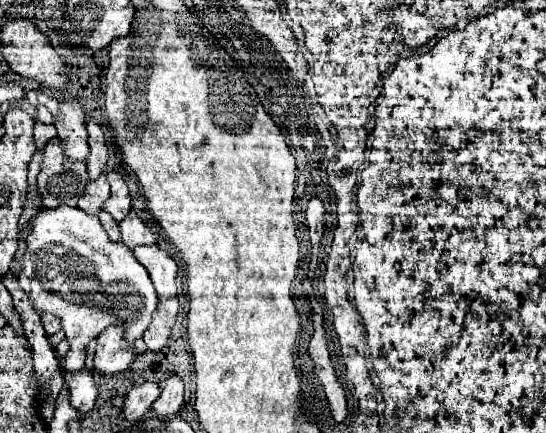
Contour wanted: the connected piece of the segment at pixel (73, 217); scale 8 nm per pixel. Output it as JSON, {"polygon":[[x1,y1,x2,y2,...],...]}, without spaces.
{"polygon":[[66,204,40,210,30,222,32,230,26,238,18,280,38,312,52,312,62,318,62,330,70,342,68,372,76,368,76,362,84,366,88,342,110,324,124,322,130,342,142,338,158,296,146,268,134,258,132,250,122,242,112,242,98,216,88,216,84,210]]}

